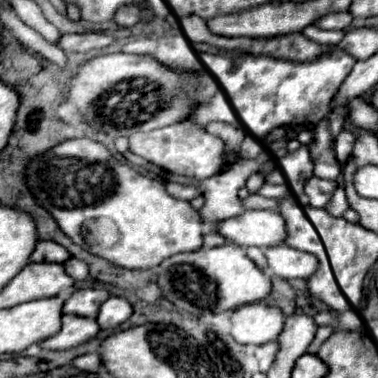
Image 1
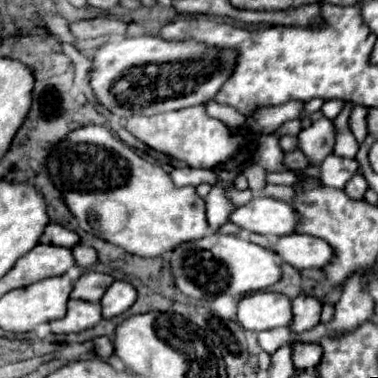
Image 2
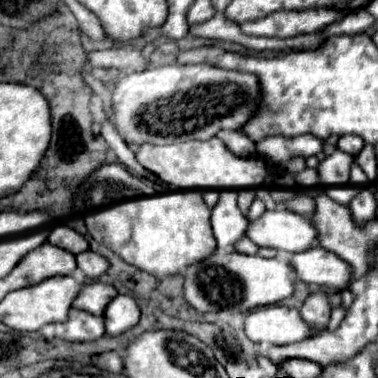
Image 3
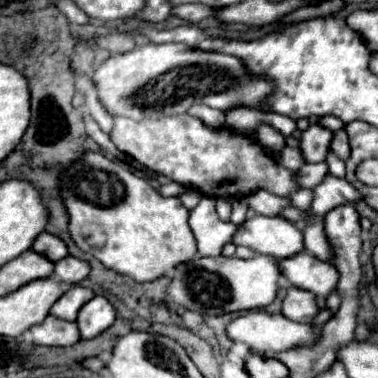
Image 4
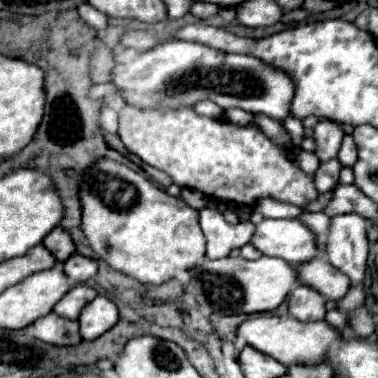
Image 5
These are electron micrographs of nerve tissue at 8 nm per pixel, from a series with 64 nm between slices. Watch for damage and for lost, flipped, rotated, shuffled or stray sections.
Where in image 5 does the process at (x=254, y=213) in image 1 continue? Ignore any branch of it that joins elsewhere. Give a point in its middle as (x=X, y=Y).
(x=290, y=239)

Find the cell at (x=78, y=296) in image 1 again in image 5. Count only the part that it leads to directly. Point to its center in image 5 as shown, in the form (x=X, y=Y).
(x=80, y=296)

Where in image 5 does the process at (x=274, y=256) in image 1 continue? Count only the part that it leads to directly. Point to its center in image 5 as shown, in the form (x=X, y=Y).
(x=319, y=274)

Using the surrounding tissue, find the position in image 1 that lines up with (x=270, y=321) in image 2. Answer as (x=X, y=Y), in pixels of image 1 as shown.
(x=267, y=337)

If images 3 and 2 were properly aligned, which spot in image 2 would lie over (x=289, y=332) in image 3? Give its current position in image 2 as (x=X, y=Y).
(x=284, y=319)

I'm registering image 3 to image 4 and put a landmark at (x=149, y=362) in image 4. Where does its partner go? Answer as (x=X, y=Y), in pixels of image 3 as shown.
(x=173, y=365)

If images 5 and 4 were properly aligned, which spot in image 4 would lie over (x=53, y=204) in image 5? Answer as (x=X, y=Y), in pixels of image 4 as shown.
(x=47, y=208)

